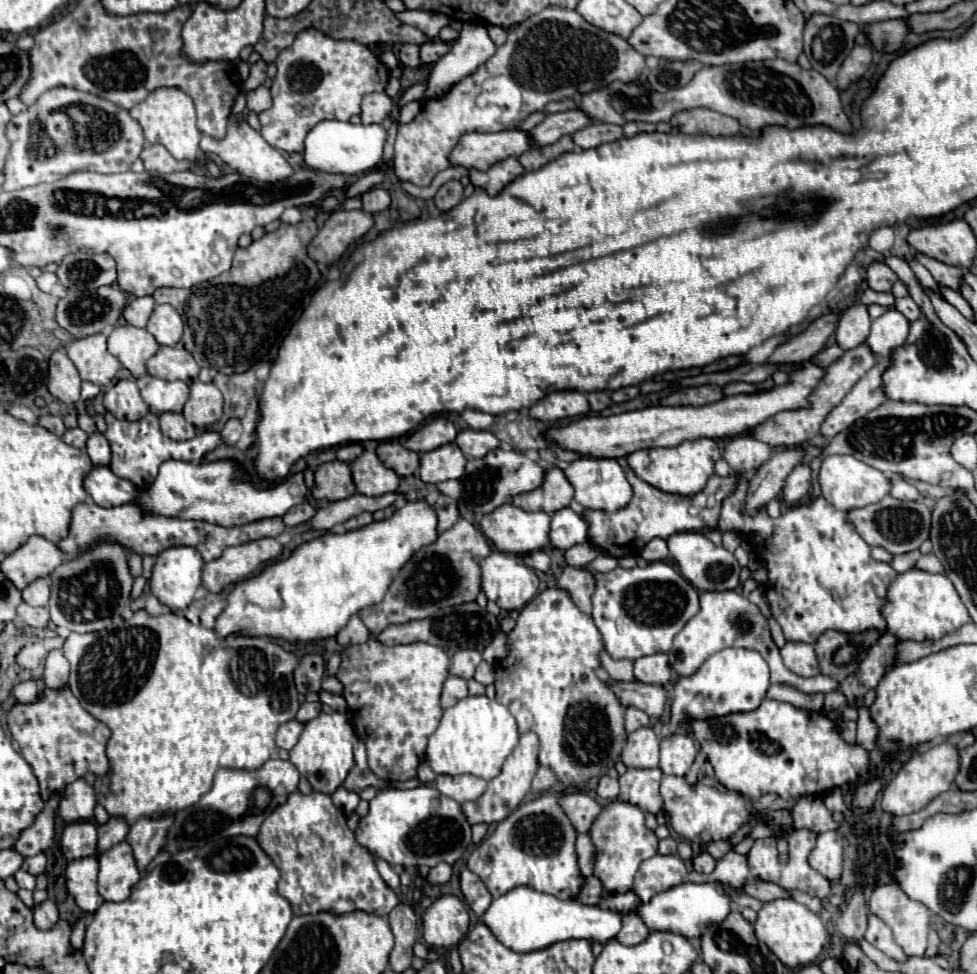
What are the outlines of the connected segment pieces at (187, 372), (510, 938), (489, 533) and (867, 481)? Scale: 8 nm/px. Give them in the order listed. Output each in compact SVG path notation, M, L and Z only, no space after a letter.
M169 346L159 348L159 352L147 360L147 370L155 378L183 380L183 382L195 380L199 374L199 366L193 360L193 356L189 356L189 352L185 352L183 348L169 348Z
M525 886L513 888L493 900L481 920L491 928L497 940L513 952L533 952L571 938L597 940L601 944L607 944L621 930L621 914L617 912L603 910L599 906L583 906L575 900L557 900L555 896L541 894Z
M509 502L509 504L503 504L501 508L493 510L491 514L485 514L479 520L479 526L481 526L483 534L487 536L487 540L491 540L499 552L527 554L527 552L543 548L549 542L549 520L551 520L551 516L545 512L525 512Z
M825 456L819 470L819 484L825 500L829 500L837 510L853 510L873 504L885 498L891 490L891 480L877 468L853 458L853 456Z

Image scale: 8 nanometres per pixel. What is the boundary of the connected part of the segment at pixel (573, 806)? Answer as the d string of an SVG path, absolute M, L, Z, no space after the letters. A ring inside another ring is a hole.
M583 792L561 796L559 806L563 808L563 812L567 814L567 818L571 820L577 832L589 832L589 824L593 824L593 816L601 812L601 804Z

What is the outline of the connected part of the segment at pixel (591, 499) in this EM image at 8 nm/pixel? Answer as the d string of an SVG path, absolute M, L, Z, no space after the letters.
M583 456L569 464L569 468L565 470L565 476L571 482L571 486L575 488L575 500L583 508L589 508L589 510L615 512L615 510L623 508L625 504L629 504L629 500L633 496L633 490L625 478L623 468L617 464L617 460L611 460L611 458Z

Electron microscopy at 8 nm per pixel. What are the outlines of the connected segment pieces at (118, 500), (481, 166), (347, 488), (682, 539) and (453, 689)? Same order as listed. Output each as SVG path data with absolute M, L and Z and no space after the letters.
M95 466L85 478L85 490L91 498L109 508L109 504L127 504L137 498L137 488L123 478L117 478L107 466Z
M501 130L493 134L471 132L461 136L453 152L449 154L449 162L453 166L463 166L467 170L487 170L495 162L501 162L509 156L521 156L533 148L531 136L519 130Z
M333 460L315 468L315 486L311 496L315 500L343 500L355 494L355 484L351 478L349 464Z
M679 532L667 538L669 554L679 568L681 576L685 576L697 590L735 590L739 586L739 570L735 556L727 552L723 546L715 546L705 534L699 532Z
M449 676L445 680L443 686L443 694L441 694L441 708L451 708L457 700L467 696L467 680L459 678L459 676Z

